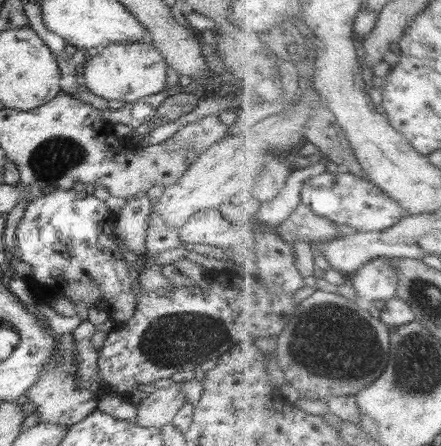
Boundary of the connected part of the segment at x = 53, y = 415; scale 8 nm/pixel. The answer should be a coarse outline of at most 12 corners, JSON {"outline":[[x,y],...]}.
{"outline":[[72,333],[20,399],[38,423],[70,428],[97,407],[98,394],[75,383]]}

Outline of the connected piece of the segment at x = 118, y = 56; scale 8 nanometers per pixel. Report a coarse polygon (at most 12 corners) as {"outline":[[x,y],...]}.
{"outline":[[153,41],[120,42],[88,56],[82,84],[104,100],[166,91]]}

